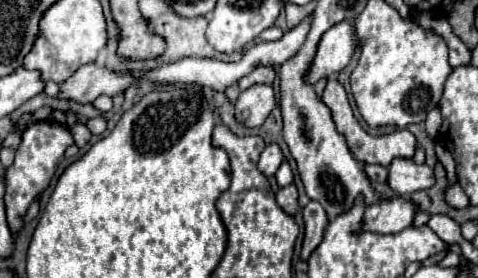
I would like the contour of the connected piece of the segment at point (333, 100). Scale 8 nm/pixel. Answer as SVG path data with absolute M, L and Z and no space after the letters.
M330 79L324 93L322 93L322 103L332 111L332 119L338 127L338 133L344 135L350 151L354 153L354 157L362 163L378 163L378 165L384 165L388 167L390 161L394 157L412 157L414 155L414 149L416 149L416 139L410 131L402 129L402 131L394 131L394 133L388 133L388 135L382 135L382 137L372 137L368 135L360 123L356 121L356 117L352 115L352 109L350 109L350 103L348 103L348 97L346 97L346 91L342 89L342 85L336 81L336 79Z

